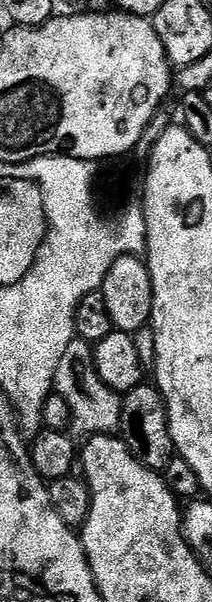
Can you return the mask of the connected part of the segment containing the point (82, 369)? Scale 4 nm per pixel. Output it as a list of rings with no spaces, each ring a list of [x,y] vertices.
[[[77,338],[70,341],[62,361],[58,361],[54,391],[62,397],[62,401],[66,401],[66,405],[70,405],[70,434],[73,439],[87,441],[95,435],[116,435],[119,432],[122,395],[121,392],[110,389],[110,385],[106,385],[106,381],[98,377],[98,369],[94,365],[93,344]]]

